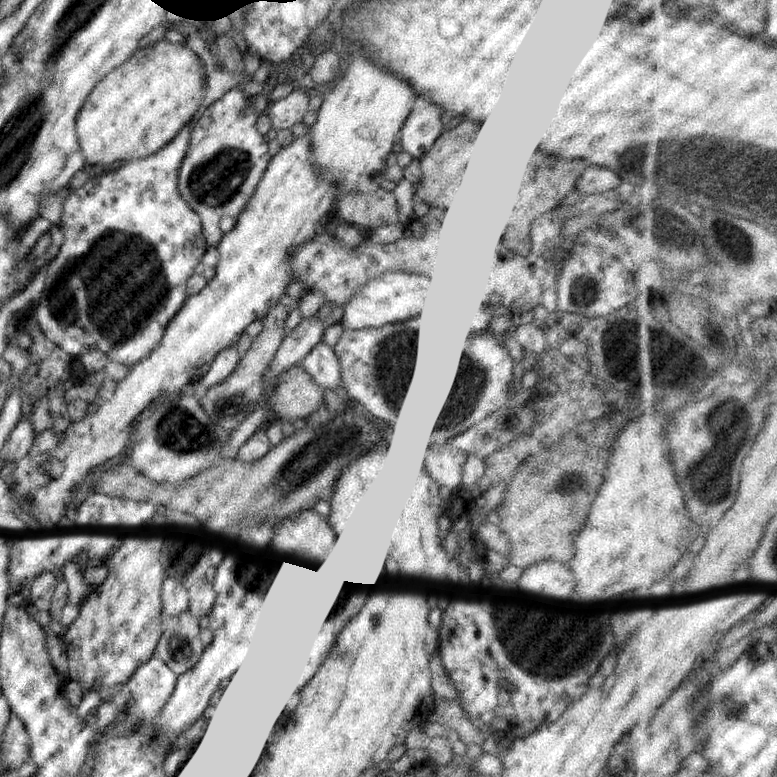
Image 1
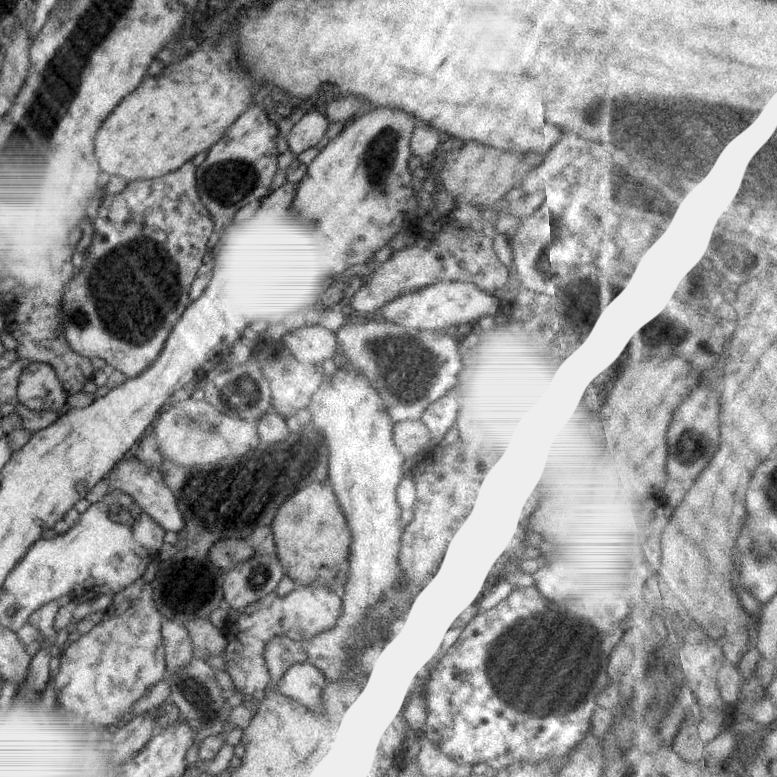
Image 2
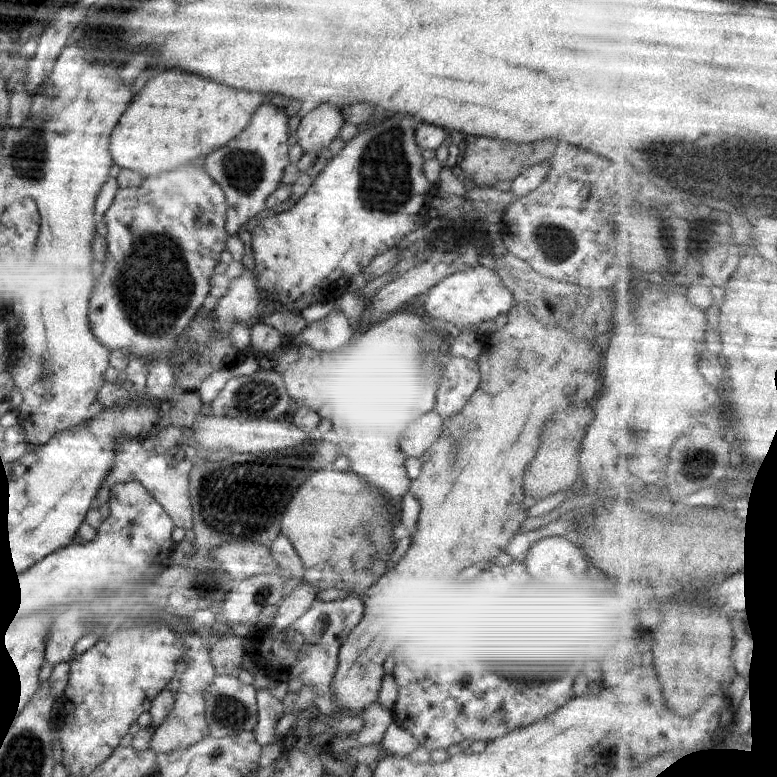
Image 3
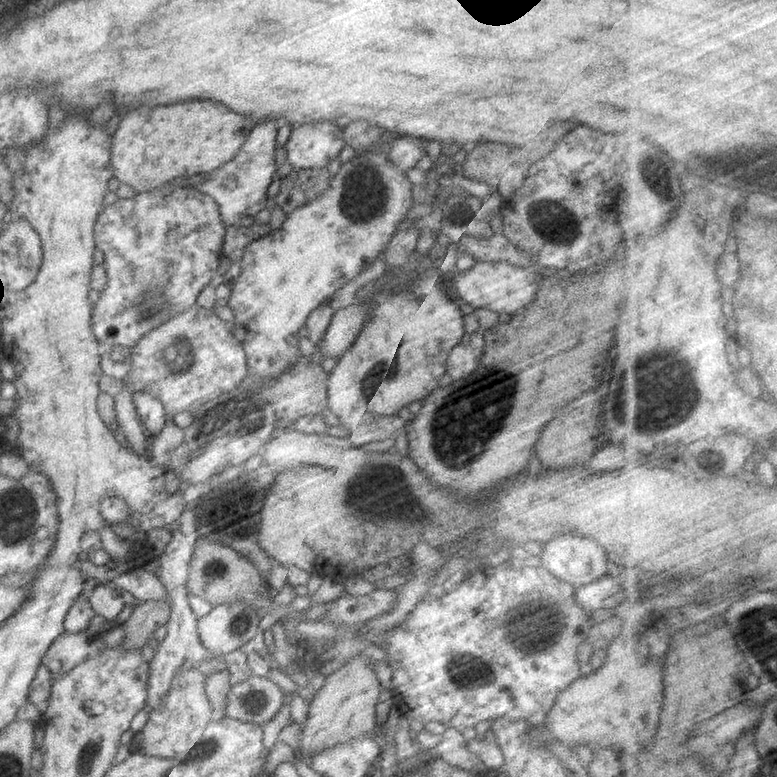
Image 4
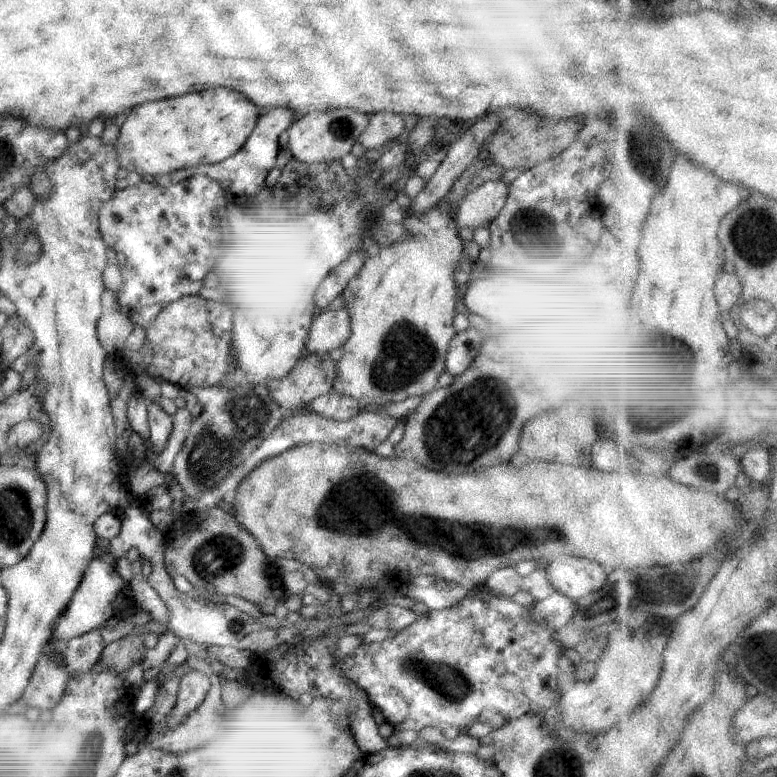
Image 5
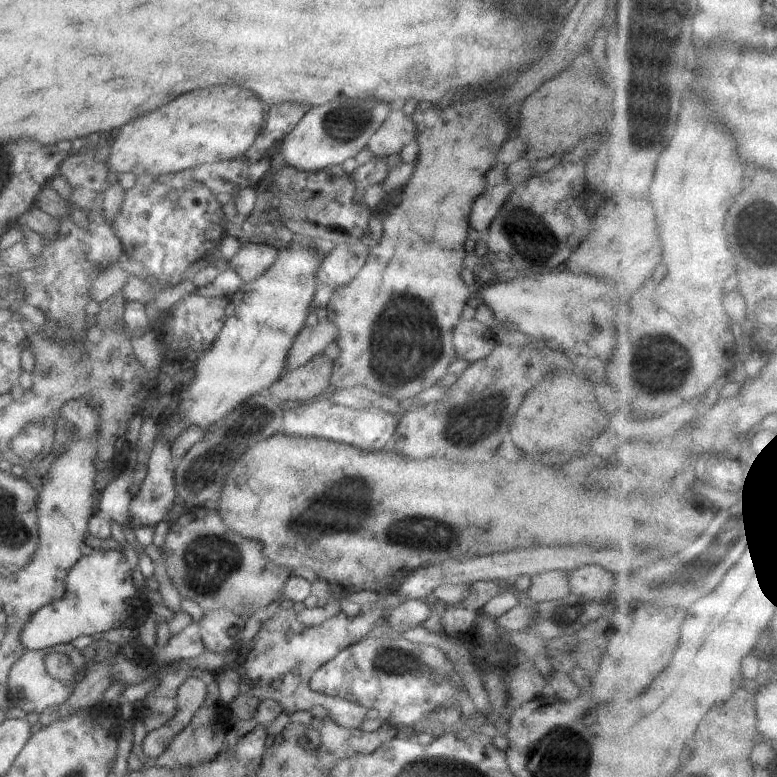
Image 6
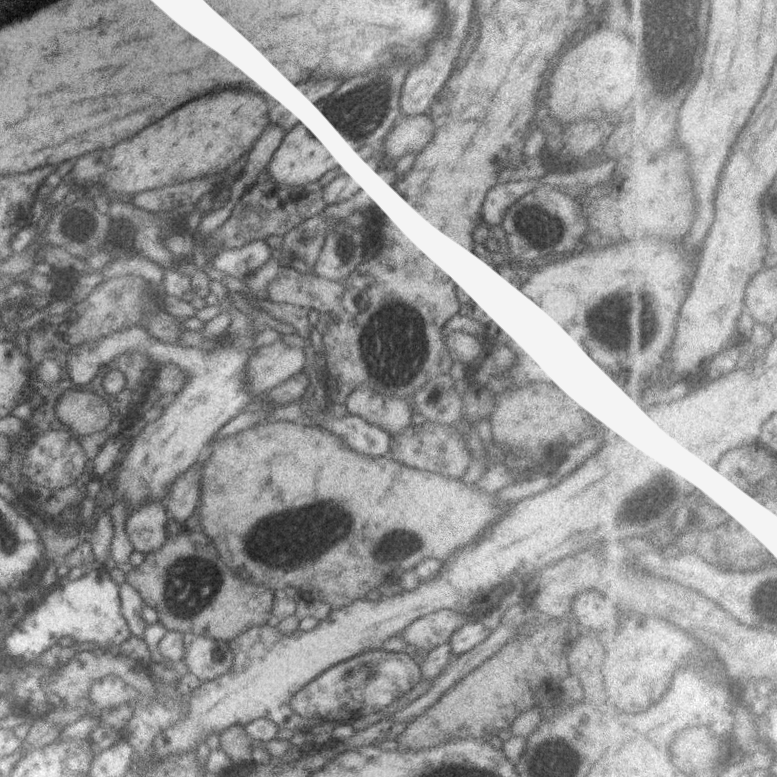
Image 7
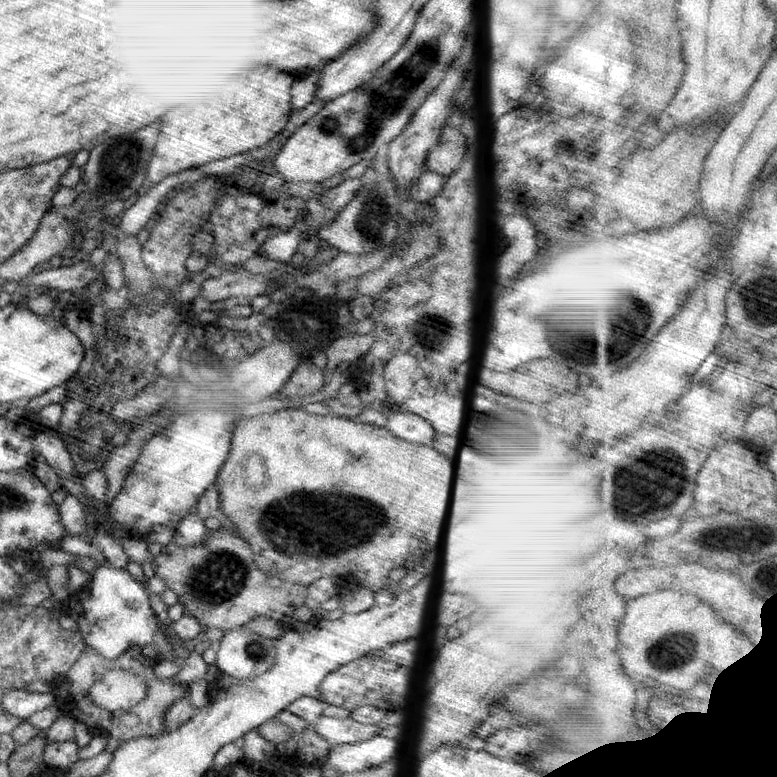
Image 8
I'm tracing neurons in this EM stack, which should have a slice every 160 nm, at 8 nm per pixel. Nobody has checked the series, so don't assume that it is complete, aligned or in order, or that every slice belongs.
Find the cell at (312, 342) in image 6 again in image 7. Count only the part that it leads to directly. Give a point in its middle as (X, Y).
(272, 364)

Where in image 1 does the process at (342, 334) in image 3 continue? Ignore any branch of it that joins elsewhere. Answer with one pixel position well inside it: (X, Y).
(322, 364)

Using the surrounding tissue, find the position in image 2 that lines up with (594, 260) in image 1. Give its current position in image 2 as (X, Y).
(555, 216)

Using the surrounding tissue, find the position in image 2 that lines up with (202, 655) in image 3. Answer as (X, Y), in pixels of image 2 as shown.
(181, 656)

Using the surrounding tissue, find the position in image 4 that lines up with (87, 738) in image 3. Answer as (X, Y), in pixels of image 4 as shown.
(79, 751)

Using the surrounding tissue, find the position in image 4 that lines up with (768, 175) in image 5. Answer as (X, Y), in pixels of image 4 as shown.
(776, 162)

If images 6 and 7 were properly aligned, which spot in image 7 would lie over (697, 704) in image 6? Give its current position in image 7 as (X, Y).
(677, 726)

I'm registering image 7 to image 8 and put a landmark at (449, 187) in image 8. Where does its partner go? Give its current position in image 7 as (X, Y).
(425, 177)

